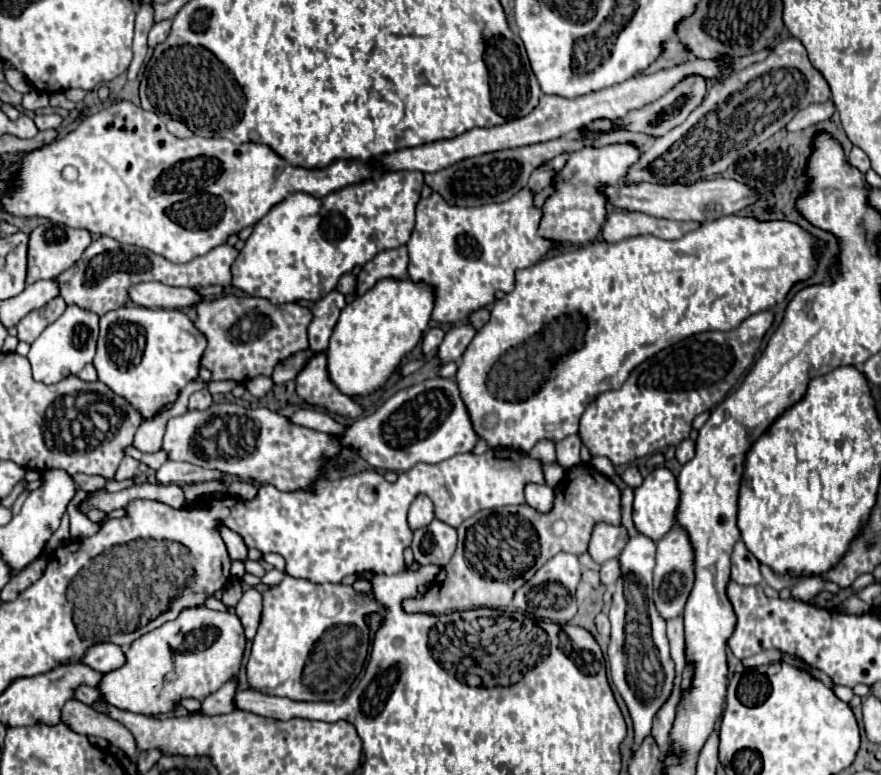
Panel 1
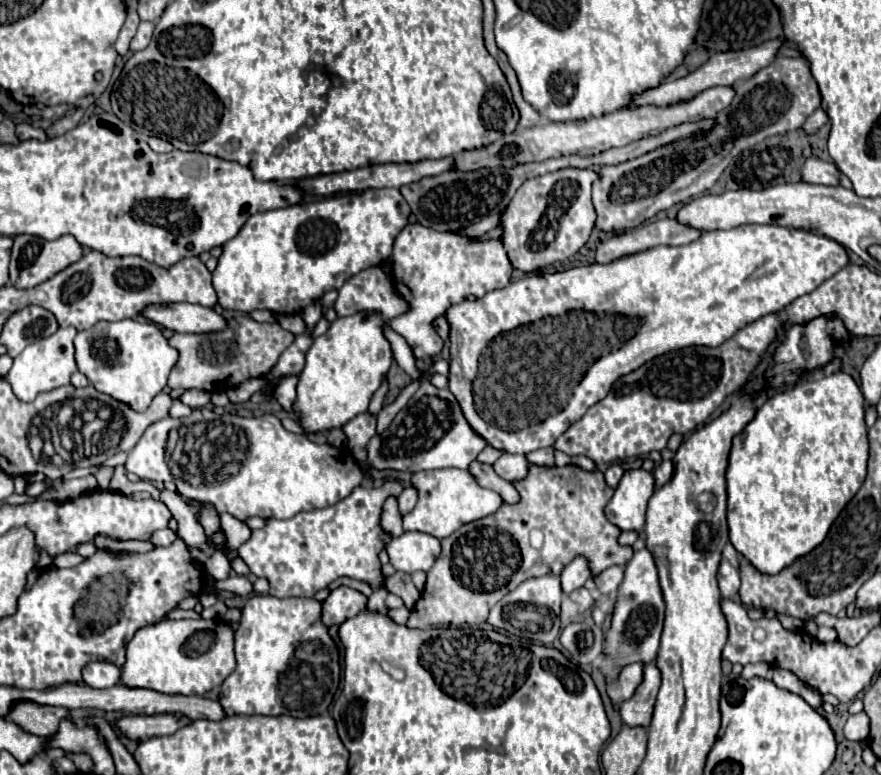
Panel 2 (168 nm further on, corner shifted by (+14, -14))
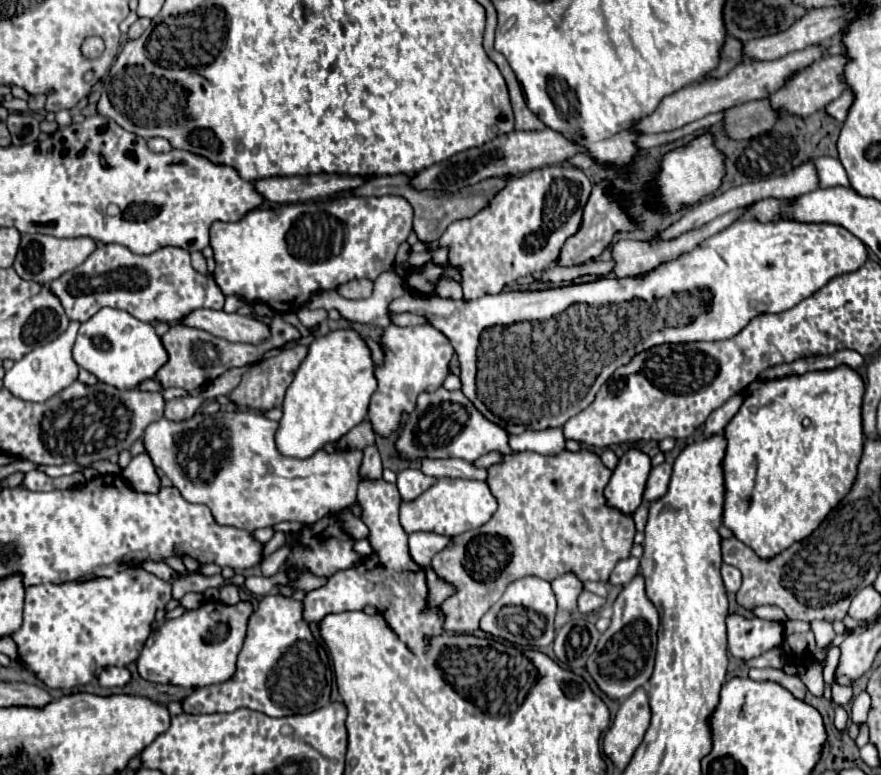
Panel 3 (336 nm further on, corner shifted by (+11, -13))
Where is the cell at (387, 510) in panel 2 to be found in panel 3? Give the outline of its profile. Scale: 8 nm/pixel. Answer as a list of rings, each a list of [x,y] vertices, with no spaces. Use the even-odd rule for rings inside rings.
[[[365,478],[359,484],[357,502],[363,508],[361,520],[369,526],[369,542],[375,548],[371,556],[367,556],[363,562],[353,566],[351,570],[341,570],[329,578],[329,582],[313,590],[305,596],[305,620],[307,622],[321,622],[327,614],[339,614],[339,612],[351,612],[351,610],[363,610],[367,604],[375,606],[379,614],[387,620],[387,624],[399,634],[399,638],[413,650],[427,648],[423,642],[423,636],[437,636],[443,632],[443,614],[433,608],[429,612],[423,612],[425,598],[427,598],[427,584],[425,584],[425,572],[421,566],[417,566],[407,550],[407,532],[399,524],[399,506],[401,496],[395,484],[387,484],[385,480],[371,480]]]

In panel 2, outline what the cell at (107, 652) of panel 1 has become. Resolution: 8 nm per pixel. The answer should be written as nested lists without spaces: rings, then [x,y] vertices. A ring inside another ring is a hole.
[[[92,661],[84,667],[82,677],[86,685],[104,689],[104,687],[114,687],[120,683],[120,667],[106,663],[106,661]]]

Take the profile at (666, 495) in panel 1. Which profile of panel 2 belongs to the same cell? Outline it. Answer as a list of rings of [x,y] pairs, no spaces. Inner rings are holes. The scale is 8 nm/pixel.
[[[644,469],[624,471],[612,499],[608,501],[604,513],[610,523],[622,531],[642,531],[646,505],[654,493],[654,477]]]

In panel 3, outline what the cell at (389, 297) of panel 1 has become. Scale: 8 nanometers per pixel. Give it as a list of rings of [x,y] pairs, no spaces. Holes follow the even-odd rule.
[[[337,328],[325,336],[315,336],[315,340],[309,346],[307,358],[301,362],[285,394],[283,418],[279,422],[279,432],[277,432],[279,452],[283,456],[309,458],[313,452],[323,448],[327,442],[339,440],[343,434],[347,434],[353,426],[357,426],[367,416],[369,398],[375,392],[375,388],[377,388],[377,382],[375,382],[375,364],[371,358],[371,348],[367,346],[367,342],[357,330]]]

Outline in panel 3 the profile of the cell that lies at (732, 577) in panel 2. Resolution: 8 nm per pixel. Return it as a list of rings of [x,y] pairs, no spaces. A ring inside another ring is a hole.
[[[723,564],[721,566],[721,576],[723,576],[727,592],[737,592],[741,588],[741,572],[735,566]]]

